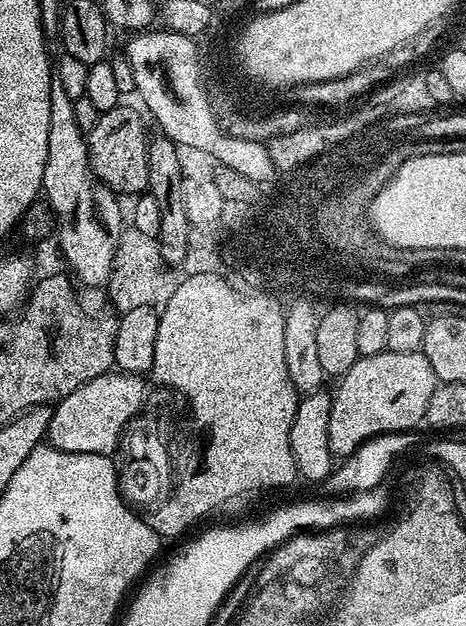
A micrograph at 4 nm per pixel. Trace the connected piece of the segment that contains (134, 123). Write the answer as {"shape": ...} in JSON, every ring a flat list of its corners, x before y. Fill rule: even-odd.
{"shape":[[127,104,115,106,114,109,103,111,94,128,87,131,88,162,101,185,108,186,112,192,125,196,143,193,148,187,149,135,141,116]]}

